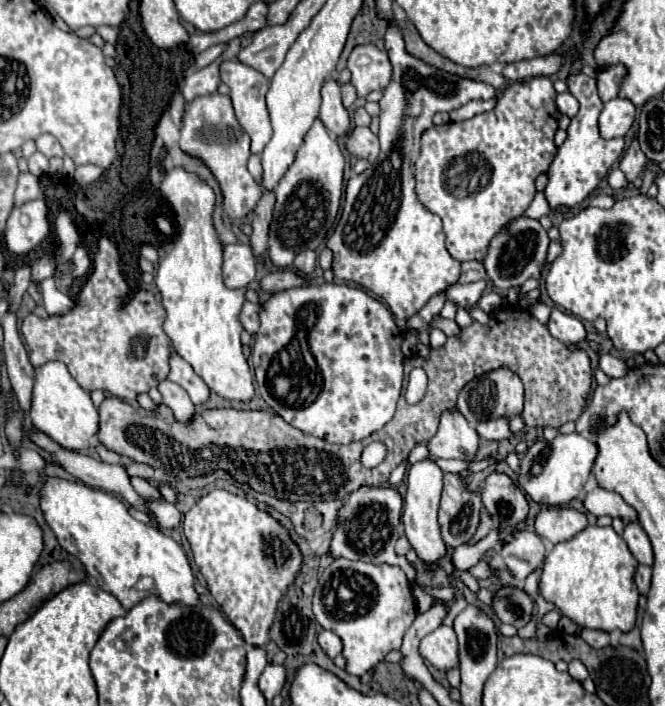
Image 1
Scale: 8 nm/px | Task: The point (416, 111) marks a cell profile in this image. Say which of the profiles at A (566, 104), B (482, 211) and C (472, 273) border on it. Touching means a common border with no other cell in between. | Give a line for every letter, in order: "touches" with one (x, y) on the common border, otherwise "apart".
A: apart
B: touches (423, 204)
C: touches (459, 273)

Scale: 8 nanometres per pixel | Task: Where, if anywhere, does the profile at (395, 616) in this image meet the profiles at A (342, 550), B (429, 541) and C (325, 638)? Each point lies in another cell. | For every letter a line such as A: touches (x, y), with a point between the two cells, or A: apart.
A: touches (374, 564)
B: apart
C: touches (337, 636)

